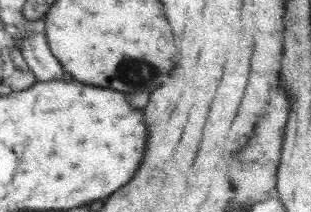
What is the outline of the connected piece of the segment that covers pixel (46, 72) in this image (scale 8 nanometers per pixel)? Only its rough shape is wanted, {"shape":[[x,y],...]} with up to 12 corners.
{"shape":[[45,32],[18,43],[37,82],[59,81],[61,63]]}

